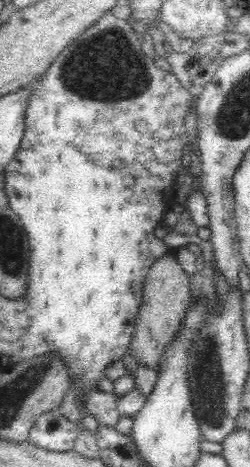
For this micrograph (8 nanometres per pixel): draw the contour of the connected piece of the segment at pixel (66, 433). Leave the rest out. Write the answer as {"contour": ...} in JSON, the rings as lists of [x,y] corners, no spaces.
{"contour":[[[54,408],[38,414],[30,428],[28,441],[48,451],[70,451],[74,447],[79,428],[79,424],[70,422],[59,408]]]}

